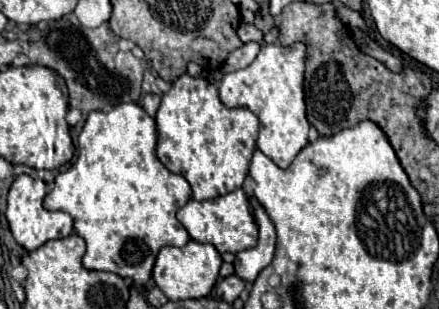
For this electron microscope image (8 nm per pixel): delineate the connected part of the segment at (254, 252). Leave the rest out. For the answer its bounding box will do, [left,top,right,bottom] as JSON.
[233,201,275,283]

